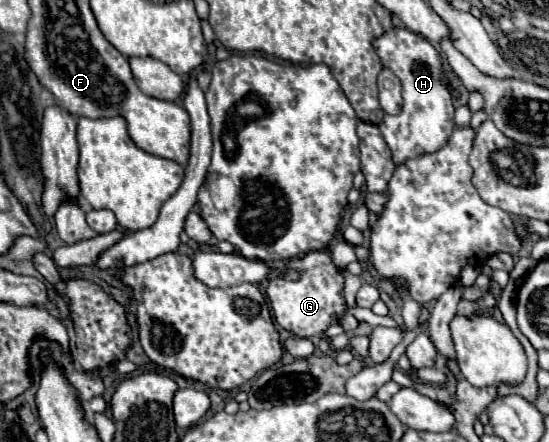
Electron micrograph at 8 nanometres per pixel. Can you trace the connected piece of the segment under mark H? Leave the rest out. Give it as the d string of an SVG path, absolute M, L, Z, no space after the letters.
M392 27L384 35L372 41L382 67L396 73L402 83L402 113L396 117L386 117L378 127L392 151L394 165L404 163L404 159L414 159L416 155L440 151L448 141L454 125L454 101L450 87L444 79L442 55L440 51L428 43L422 35L412 33L404 27Z

